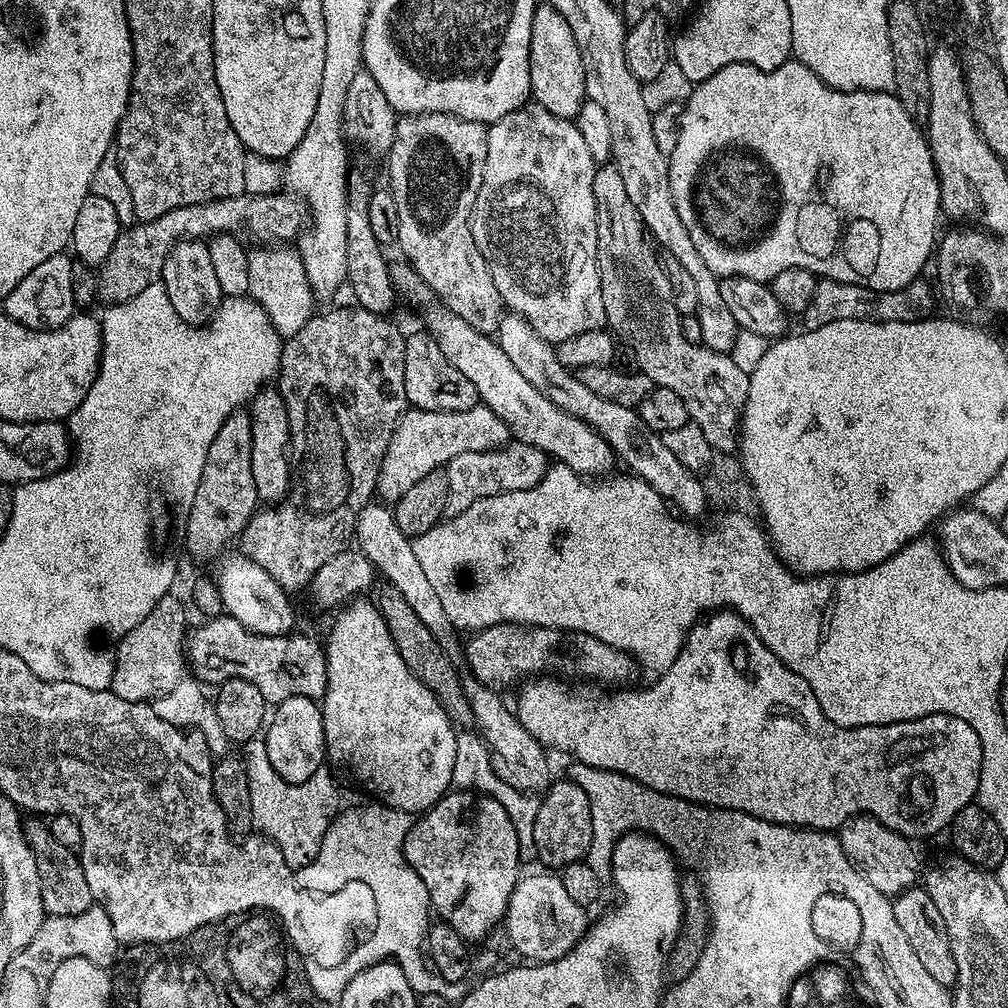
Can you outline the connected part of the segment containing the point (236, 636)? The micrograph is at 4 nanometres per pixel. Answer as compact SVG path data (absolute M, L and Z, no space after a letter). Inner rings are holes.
M221 614L205 619L186 637L186 664L191 675L205 685L219 686L227 680L242 678L262 693L270 706L286 698L310 698L319 701L326 690L326 658L321 641L308 636L263 636L254 634L234 617Z

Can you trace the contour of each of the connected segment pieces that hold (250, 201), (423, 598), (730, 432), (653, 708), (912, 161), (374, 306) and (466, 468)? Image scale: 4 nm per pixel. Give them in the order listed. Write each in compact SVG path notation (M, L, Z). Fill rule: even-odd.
M277 194L270 196L232 196L228 200L211 200L208 204L195 204L189 208L179 208L170 210L162 214L157 220L146 220L133 223L121 231L120 237L114 242L110 254L98 266L98 290L97 297L105 305L121 304L134 294L142 294L146 286L157 283L162 274L162 266L170 254L172 247L179 240L185 238L211 238L217 233L228 233L235 236L236 239L248 246L284 246L292 240L295 241L300 233L306 227L306 221L309 219L308 206L303 200L291 194Z
M370 502L358 514L354 540L359 551L363 552L377 573L381 577L384 576L383 579L387 583L394 585L402 594L402 598L406 598L406 602L410 602L410 606L418 614L418 618L422 618L426 630L434 634L442 650L452 661L459 661L462 656L461 633L450 622L450 618L446 618L446 609L442 606L437 592L434 591L434 586L426 579L426 573L422 570L418 558L414 558L412 540L406 534L402 534L402 530L398 530L393 509L380 502Z
M609 162L596 169L594 206L598 230L596 257L607 327L621 341L624 339L632 347L632 356L636 359L635 367L644 372L655 387L674 390L674 394L678 394L678 398L686 402L689 421L696 424L702 434L706 434L706 442L710 442L713 453L735 453L738 448L740 417L744 414L744 403L748 397L749 373L743 372L732 361L729 353L716 352L713 348L704 347L703 343L688 340L680 312L676 309L676 298L672 294L672 279L663 266L657 245L648 234L648 227L642 222L642 214L638 214L634 202L630 202L630 194L626 194L626 185L622 182L622 174L618 174L615 163Z
M716 610L697 620L696 625L688 631L688 639L684 641L678 658L674 658L674 666L661 676L651 681L652 688L640 688L637 692L628 690L604 690L600 693L588 684L577 685L572 689L565 681L552 676L540 676L519 689L520 697L514 700L514 711L520 720L520 725L530 733L545 749L557 748L560 752L572 756L573 761L585 764L591 768L601 768L607 772L617 772L636 780L644 787L661 792L667 796L676 796L690 804L698 804L710 808L728 808L731 812L745 812L775 824L791 824L797 828L811 828L821 832L832 832L843 828L844 824L854 816L872 816L882 822L890 830L900 832L903 836L932 836L949 827L956 815L967 804L976 799L976 791L982 783L980 767L982 766L982 746L980 736L973 730L971 724L962 722L962 718L954 718L946 714L930 714L917 720L879 724L878 726L858 726L857 728L840 728L818 706L818 698L814 698L814 690L790 666L783 664L776 655L758 638L756 631L748 625L748 621L731 610Z
M795 58L769 72L755 68L752 64L727 64L722 66L722 70L699 81L693 87L682 105L678 142L667 157L670 194L674 198L675 208L678 209L678 218L682 218L682 226L686 226L702 262L706 262L712 273L721 278L741 276L747 280L771 282L787 268L809 268L821 277L835 278L847 284L886 285L889 292L902 292L919 277L916 275L927 266L928 259L931 256L933 259L934 249L938 244L936 223L942 220L940 177L936 175L927 135L922 131L918 120L906 112L905 106L902 106L902 102L892 92L843 92L822 82L822 78L814 74L814 70ZM832 224L860 224L860 232L864 235L860 240L860 264L856 264L856 256L852 252L844 252L840 256L840 243L844 236L836 232ZM823 240L824 256L819 256L820 243Z
M356 170L348 173L348 201L346 214L348 215L348 229L346 230L346 274L347 287L352 287L352 296L359 307L370 310L374 314L383 316L391 313L391 308L398 301L398 293L392 284L392 270L390 260L384 257L385 245L374 238L370 227L370 198L374 191L374 183L364 172Z
M509 442L502 448L458 454L446 465L444 473L448 478L448 505L444 516L451 518L462 514L474 502L514 490L530 490L548 473L550 457L548 453L529 444Z

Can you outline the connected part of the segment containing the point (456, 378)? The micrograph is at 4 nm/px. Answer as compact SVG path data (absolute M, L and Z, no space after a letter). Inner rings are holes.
M419 331L409 335L404 342L404 381L409 405L422 410L453 412L470 410L480 403L474 382L470 382L470 378L466 378L466 374L462 374L462 370L456 369L451 362L446 362L446 354L438 350L438 342L434 342L427 331Z

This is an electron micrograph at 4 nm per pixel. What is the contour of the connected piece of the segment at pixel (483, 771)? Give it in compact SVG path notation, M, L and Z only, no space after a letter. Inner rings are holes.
M462 730L457 733L452 785L458 790L473 791L493 797L506 810L506 814L510 816L510 820L514 824L520 846L521 863L528 864L528 862L533 863L536 860L534 819L537 818L539 799L535 795L520 792L516 787L510 786L508 782L503 782L502 778L498 777L491 763L488 763L487 745L475 731Z

